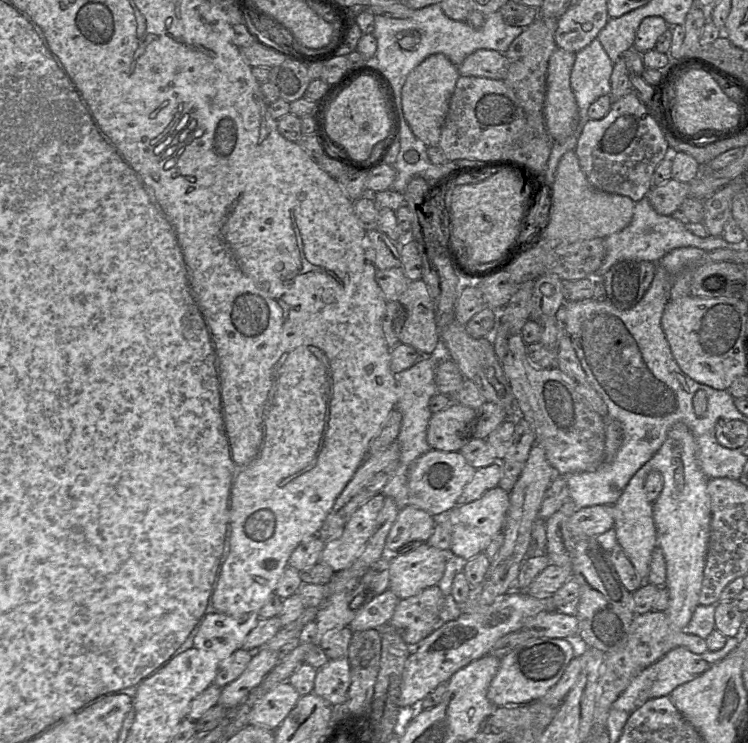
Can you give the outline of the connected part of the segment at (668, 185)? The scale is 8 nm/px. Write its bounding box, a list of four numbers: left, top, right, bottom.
[646,178,689,216]

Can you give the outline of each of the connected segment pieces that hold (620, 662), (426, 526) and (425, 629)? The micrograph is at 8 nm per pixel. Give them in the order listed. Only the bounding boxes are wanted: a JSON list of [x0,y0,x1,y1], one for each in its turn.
[[595,610,708,725],[384,506,435,556],[388,585,446,647]]

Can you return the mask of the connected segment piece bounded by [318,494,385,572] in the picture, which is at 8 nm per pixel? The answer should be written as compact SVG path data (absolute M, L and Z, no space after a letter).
M378 494L358 508L346 524L342 536L324 545L318 563L330 566L334 572L350 567L372 536L384 500L384 495Z

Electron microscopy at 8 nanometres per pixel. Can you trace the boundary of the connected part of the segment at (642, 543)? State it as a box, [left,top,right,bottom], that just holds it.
[614,461,657,582]

